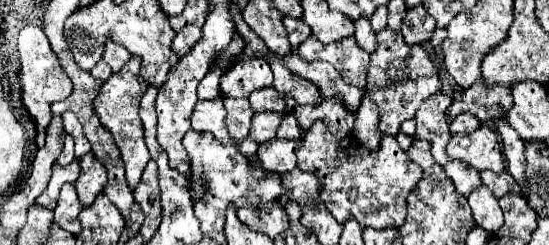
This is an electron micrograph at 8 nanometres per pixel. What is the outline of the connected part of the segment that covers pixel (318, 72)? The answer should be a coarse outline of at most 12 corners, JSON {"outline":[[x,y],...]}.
{"outline":[[279,56],[291,72],[315,82],[323,96],[341,96],[357,110],[363,90],[327,62]]}

